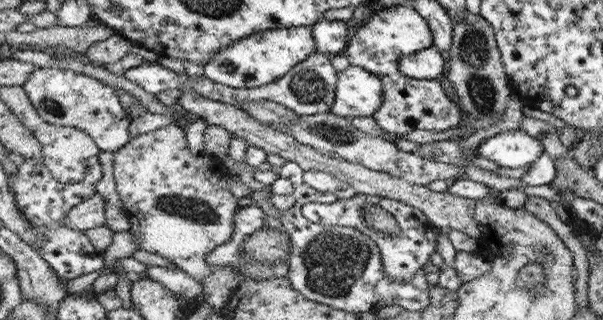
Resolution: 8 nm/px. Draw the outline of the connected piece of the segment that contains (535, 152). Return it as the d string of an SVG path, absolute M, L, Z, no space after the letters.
M520 128L493 135L476 146L480 157L494 161L499 167L529 166L546 151L543 140Z

